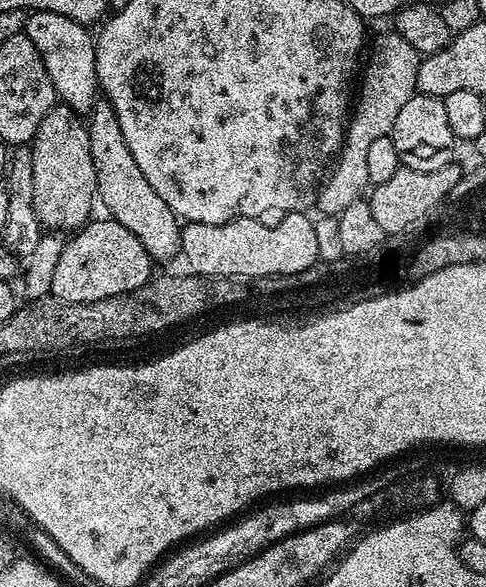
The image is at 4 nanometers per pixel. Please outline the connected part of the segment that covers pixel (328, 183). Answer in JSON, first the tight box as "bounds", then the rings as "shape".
{"bounds":[314,30,421,217],"shape":[[[389,30],[385,36],[377,38],[376,45],[372,48],[372,57],[369,60],[367,57],[358,80],[354,115],[347,121],[344,146],[338,153],[338,163],[323,181],[316,197],[314,208],[317,213],[339,217],[340,212],[346,210],[346,206],[350,206],[365,195],[369,187],[366,174],[366,150],[377,138],[391,136],[394,121],[398,118],[402,106],[406,106],[406,102],[410,102],[410,98],[417,95],[416,83],[421,59],[420,52],[395,30]]]}

